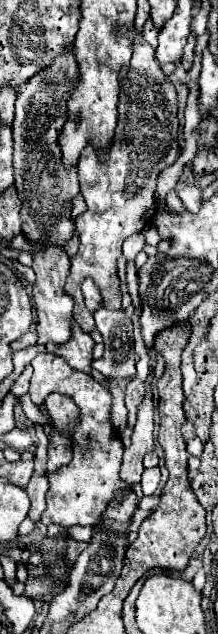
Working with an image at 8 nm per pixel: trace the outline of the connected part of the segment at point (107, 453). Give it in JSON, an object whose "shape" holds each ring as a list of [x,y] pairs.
{"shape":[[[40,353],[32,359],[34,375],[30,381],[30,398],[39,406],[44,404],[50,393],[62,393],[70,397],[80,411],[78,423],[72,427],[72,461],[58,471],[48,475],[50,489],[46,493],[46,511],[42,513],[42,523],[50,525],[56,523],[60,527],[74,527],[74,525],[98,525],[102,515],[112,499],[118,499],[126,493],[126,483],[118,477],[122,465],[124,445],[120,441],[120,433],[114,431],[110,423],[110,407],[112,395],[110,391],[98,383],[92,375],[70,369],[62,357],[54,357],[50,353]]]}

